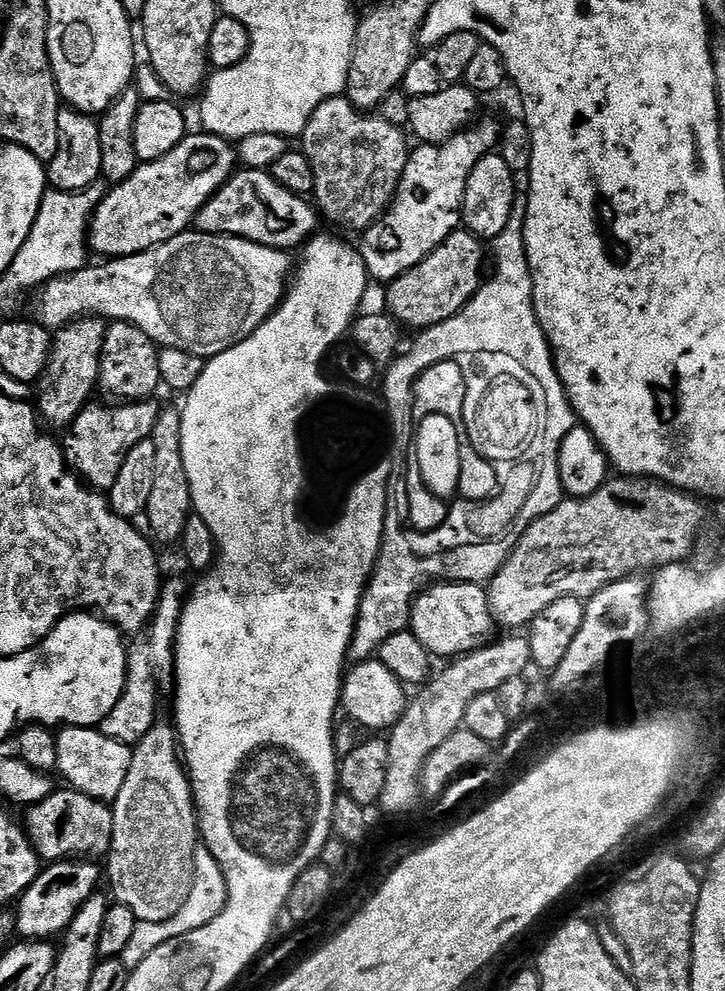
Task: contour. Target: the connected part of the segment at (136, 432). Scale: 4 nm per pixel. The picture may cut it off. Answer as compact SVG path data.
M133 401L113 404L114 406L87 405L77 414L73 423L69 426L65 440L62 440L65 463L77 472L77 475L87 483L94 482L104 488L111 487L123 466L124 457L139 442L149 439L154 431L161 413L159 406L152 404L153 401Z

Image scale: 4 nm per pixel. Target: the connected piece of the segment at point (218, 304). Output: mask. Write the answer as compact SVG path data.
M185 230L145 252L108 258L97 268L80 266L66 276L49 280L39 293L38 320L49 330L61 329L80 317L101 317L112 322L124 320L142 329L161 349L173 348L190 356L211 358L249 336L280 303L289 275L288 256L287 251L267 248L237 236Z

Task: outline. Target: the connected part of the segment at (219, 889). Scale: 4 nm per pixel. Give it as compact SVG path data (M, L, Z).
M198 846L194 850L194 886L190 890L190 898L186 900L186 906L166 922L146 922L141 920L134 926L134 932L125 946L122 961L126 969L138 967L147 956L154 954L158 946L162 946L171 940L177 940L180 936L190 934L218 918L222 910L228 905L228 883L222 866L214 858L212 851L206 847Z

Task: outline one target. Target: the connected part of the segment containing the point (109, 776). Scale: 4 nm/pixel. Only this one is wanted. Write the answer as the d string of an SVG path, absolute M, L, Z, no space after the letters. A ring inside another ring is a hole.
M61 727L55 733L57 748L57 769L65 776L67 783L77 792L84 792L104 803L113 803L118 790L122 790L122 782L126 782L126 774L130 770L132 748L104 735L96 728Z

